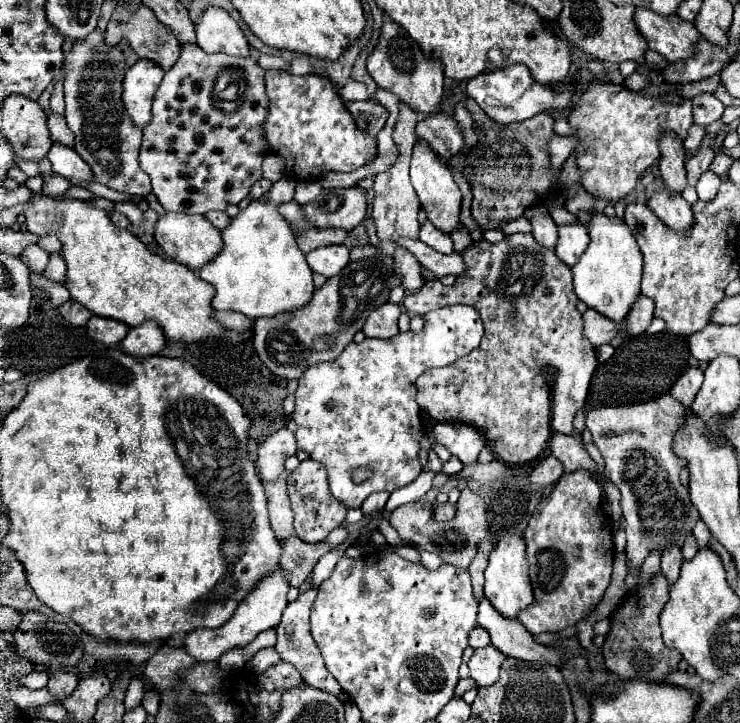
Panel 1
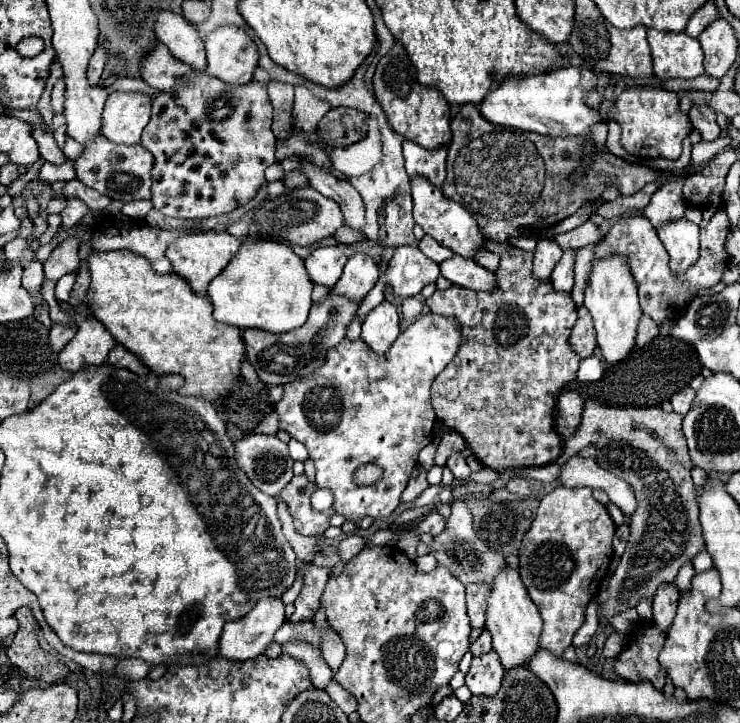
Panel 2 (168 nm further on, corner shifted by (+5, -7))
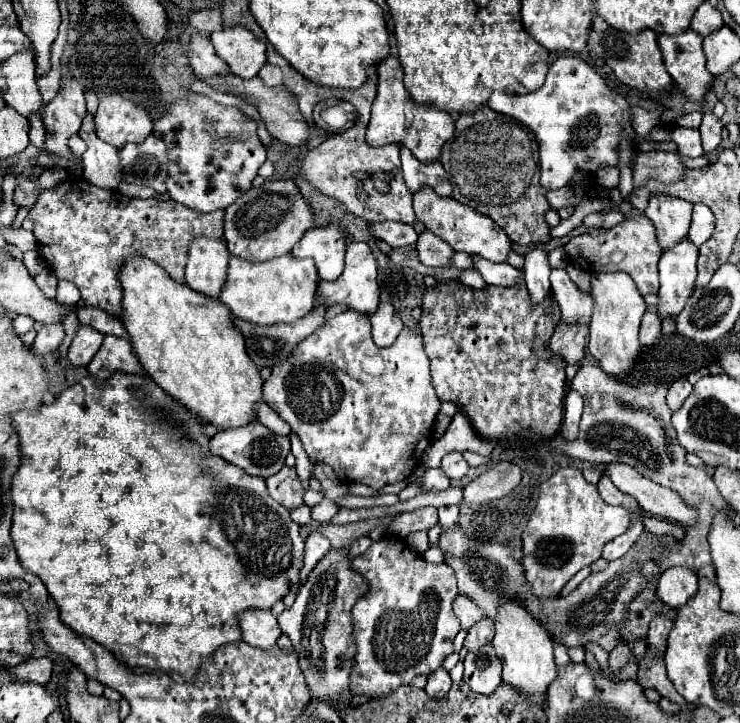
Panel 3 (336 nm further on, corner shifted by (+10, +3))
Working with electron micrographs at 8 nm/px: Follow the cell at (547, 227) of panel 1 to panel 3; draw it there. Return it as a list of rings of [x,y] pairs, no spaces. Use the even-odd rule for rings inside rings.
[[[531,249],[525,255],[525,265],[523,265],[523,273],[525,273],[525,281],[527,281],[527,289],[529,295],[533,297],[535,303],[543,301],[543,297],[549,293],[549,261],[547,261],[547,253],[543,249]]]

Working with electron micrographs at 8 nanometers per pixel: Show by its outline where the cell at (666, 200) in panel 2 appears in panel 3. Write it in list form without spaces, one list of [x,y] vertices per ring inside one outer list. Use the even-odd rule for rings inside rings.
[[[655,193],[649,199],[649,205],[645,209],[645,215],[653,221],[657,229],[657,239],[663,249],[673,247],[689,233],[691,223],[691,203],[685,203],[681,199],[665,197],[661,193]]]

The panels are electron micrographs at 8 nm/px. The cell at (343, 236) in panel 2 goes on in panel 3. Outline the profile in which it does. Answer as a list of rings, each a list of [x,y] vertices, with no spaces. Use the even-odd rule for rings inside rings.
[[[385,221],[385,223],[369,223],[369,231],[373,237],[383,239],[391,247],[411,247],[417,241],[417,233],[407,223]]]

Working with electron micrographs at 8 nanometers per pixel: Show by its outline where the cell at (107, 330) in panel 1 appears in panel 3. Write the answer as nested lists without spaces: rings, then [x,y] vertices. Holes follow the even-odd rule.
[[[81,323],[77,327],[77,333],[75,333],[71,345],[69,345],[67,359],[75,367],[87,367],[89,361],[93,359],[93,355],[97,353],[97,349],[101,347],[101,343],[103,343],[103,333]]]

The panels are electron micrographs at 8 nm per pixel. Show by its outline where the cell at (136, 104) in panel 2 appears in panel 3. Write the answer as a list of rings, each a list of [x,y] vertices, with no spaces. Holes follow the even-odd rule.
[[[117,93],[101,95],[99,109],[95,113],[95,131],[103,141],[107,141],[113,147],[123,147],[125,143],[141,143],[151,133],[151,129],[153,129],[151,117],[145,109],[133,105],[133,101],[125,101],[125,97]]]

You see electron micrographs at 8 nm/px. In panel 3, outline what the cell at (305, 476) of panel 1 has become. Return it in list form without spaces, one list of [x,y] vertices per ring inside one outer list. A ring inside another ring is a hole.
[[[285,465],[279,473],[271,475],[267,479],[267,489],[273,495],[273,499],[283,505],[285,509],[293,511],[297,507],[303,505],[303,495],[305,495],[305,487],[295,471],[295,467]]]

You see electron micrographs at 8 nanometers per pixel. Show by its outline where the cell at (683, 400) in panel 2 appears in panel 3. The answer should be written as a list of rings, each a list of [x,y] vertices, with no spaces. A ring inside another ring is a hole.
[[[681,379],[681,381],[675,381],[671,387],[669,387],[669,393],[667,393],[667,405],[671,411],[677,411],[683,401],[689,397],[691,393],[691,383],[687,379]]]

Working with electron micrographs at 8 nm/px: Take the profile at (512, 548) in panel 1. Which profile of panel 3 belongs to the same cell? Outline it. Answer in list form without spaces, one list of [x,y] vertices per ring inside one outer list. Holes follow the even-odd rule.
[[[509,597],[499,599],[495,637],[491,645],[503,663],[503,681],[523,691],[535,703],[545,701],[547,687],[557,677],[557,665],[553,663],[551,635],[543,629],[543,625],[533,615],[529,615],[529,611],[519,601]]]

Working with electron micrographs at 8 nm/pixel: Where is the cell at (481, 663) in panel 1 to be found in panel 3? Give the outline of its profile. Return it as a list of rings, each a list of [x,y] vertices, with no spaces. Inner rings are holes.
[[[485,645],[477,651],[469,651],[463,659],[465,675],[463,681],[481,695],[491,695],[501,683],[501,661],[495,655],[491,645]]]

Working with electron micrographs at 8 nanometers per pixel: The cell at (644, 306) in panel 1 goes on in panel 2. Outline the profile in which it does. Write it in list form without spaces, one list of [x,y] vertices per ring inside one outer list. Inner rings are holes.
[[[644,315],[644,317],[640,319],[640,325],[638,325],[638,337],[636,337],[638,347],[648,345],[658,333],[660,333],[660,327],[658,327],[648,315]]]

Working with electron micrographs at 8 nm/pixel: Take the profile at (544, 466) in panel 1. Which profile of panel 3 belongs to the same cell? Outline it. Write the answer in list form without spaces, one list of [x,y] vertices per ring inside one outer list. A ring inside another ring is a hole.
[[[495,463],[487,473],[473,479],[463,489],[463,503],[483,503],[509,495],[521,483],[523,471],[515,463]]]

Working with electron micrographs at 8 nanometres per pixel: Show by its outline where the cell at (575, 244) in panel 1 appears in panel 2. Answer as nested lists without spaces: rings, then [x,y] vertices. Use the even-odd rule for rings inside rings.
[[[566,249],[562,259],[558,261],[558,265],[554,267],[552,285],[554,285],[556,291],[572,293],[572,287],[574,287],[574,257],[576,257],[576,253]]]

